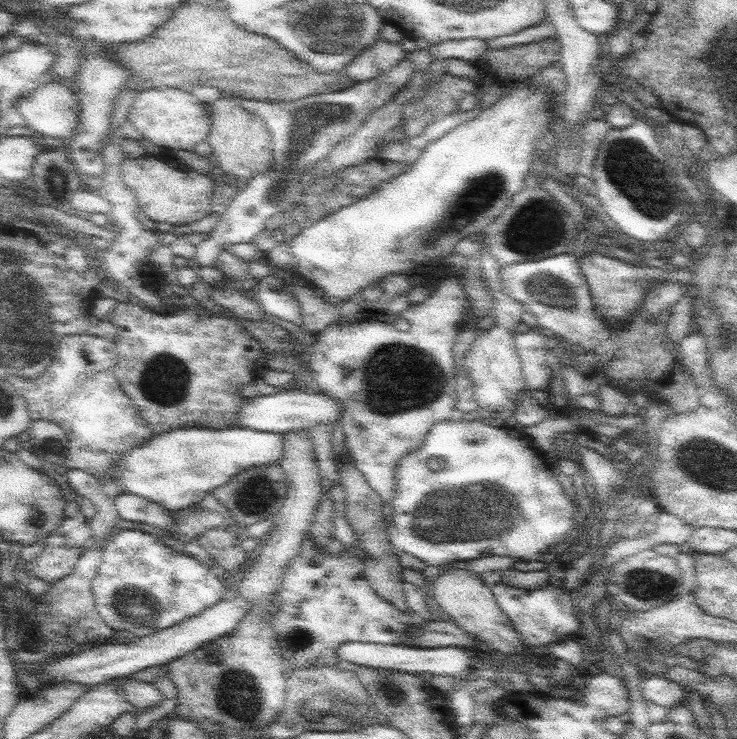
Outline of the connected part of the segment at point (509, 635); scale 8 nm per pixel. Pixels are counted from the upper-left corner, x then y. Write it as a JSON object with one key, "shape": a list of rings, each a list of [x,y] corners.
{"shape":[[[462,568],[443,570],[441,575],[432,583],[433,597],[431,602],[436,611],[448,613],[455,623],[468,634],[475,636],[480,644],[486,645],[494,652],[514,656],[522,654],[526,645],[522,642],[522,635],[514,628],[509,616],[498,604],[491,586],[488,586],[482,576],[474,571]]]}

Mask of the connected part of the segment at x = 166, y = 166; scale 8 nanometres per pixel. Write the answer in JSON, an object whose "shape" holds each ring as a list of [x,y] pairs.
{"shape":[[[145,154],[140,159],[126,159],[121,165],[124,182],[135,192],[139,202],[141,215],[148,216],[154,222],[168,222],[178,226],[180,224],[192,224],[201,218],[215,215],[212,212],[212,195],[214,192],[214,180],[212,177],[198,174],[195,170],[182,170],[180,166],[174,164],[174,160],[162,160],[154,155]]]}

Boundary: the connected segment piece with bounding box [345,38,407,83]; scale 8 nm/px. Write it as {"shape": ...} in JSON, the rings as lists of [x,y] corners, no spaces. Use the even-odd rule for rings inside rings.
{"shape":[[[379,38],[375,44],[365,48],[345,71],[357,83],[372,80],[377,74],[390,72],[394,65],[406,58],[406,52],[400,43],[390,43]]]}

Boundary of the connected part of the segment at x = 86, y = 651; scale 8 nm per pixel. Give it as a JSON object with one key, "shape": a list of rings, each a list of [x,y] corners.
{"shape":[[[232,592],[226,595],[218,604],[204,610],[200,614],[187,618],[169,629],[160,630],[149,636],[134,638],[129,644],[91,645],[76,652],[74,656],[62,656],[44,668],[44,674],[50,676],[50,682],[64,681],[85,684],[95,687],[107,683],[109,680],[128,677],[138,671],[166,665],[177,658],[186,656],[198,650],[202,645],[217,640],[225,635],[230,635],[238,628],[247,612],[252,610],[253,604],[242,595]]]}

